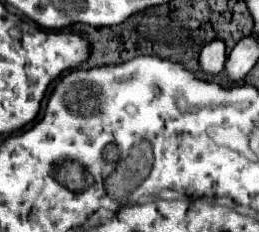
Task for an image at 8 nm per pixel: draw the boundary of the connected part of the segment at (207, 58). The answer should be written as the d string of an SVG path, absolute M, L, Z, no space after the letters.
M211 40L205 44L205 48L201 50L201 70L209 76L217 76L223 66L225 66L225 60L227 60L227 48L225 48L225 42L223 40Z

